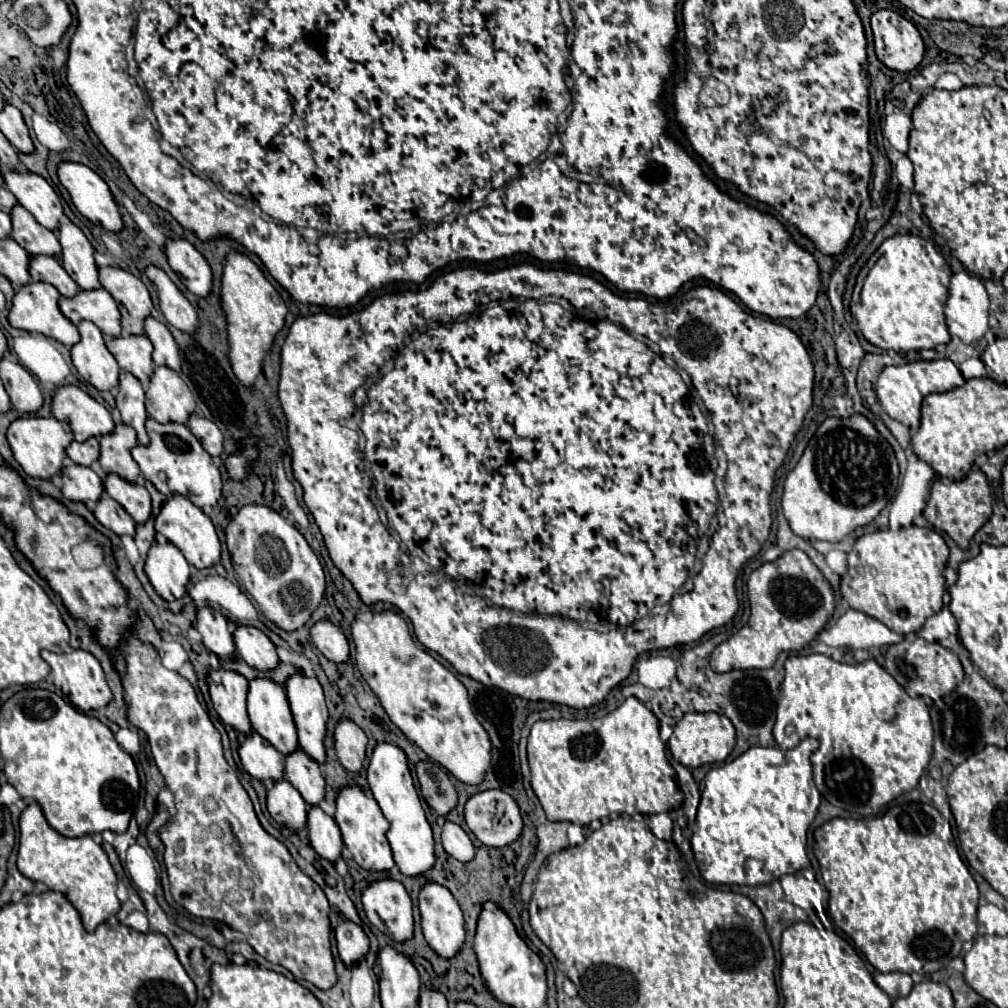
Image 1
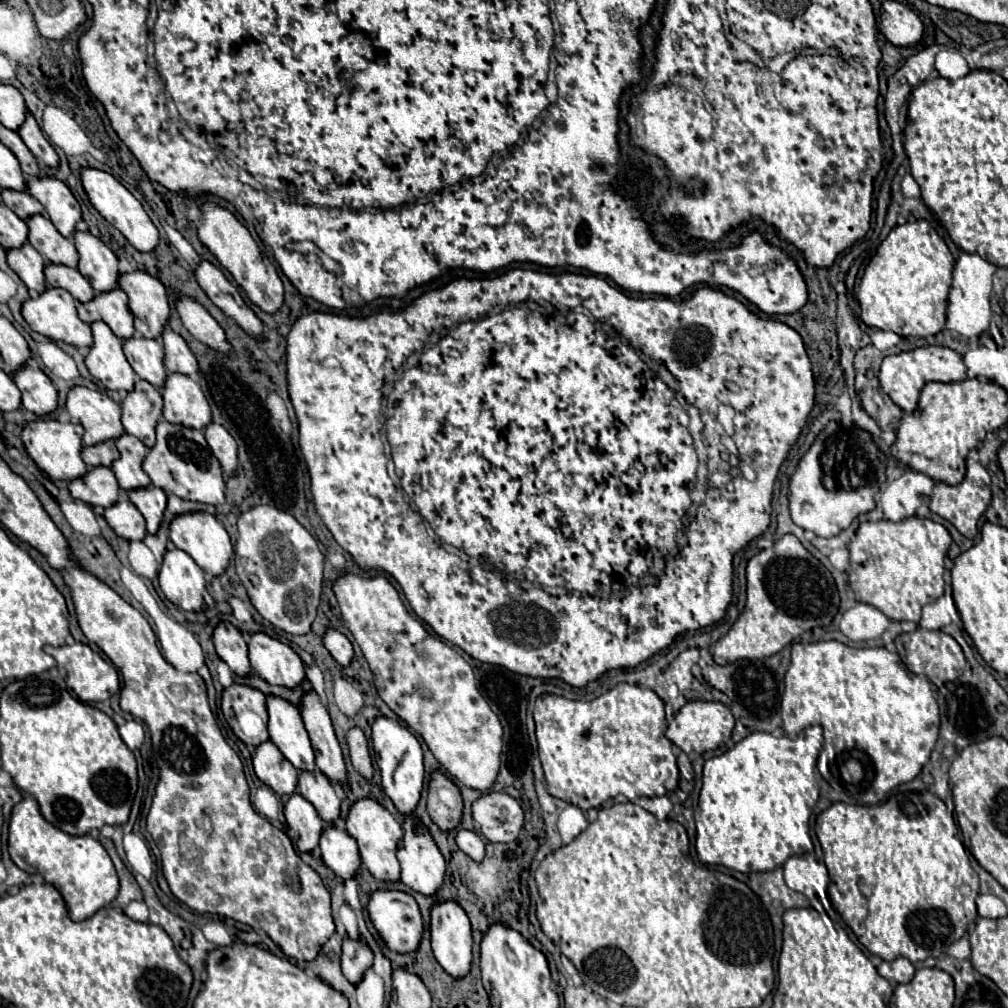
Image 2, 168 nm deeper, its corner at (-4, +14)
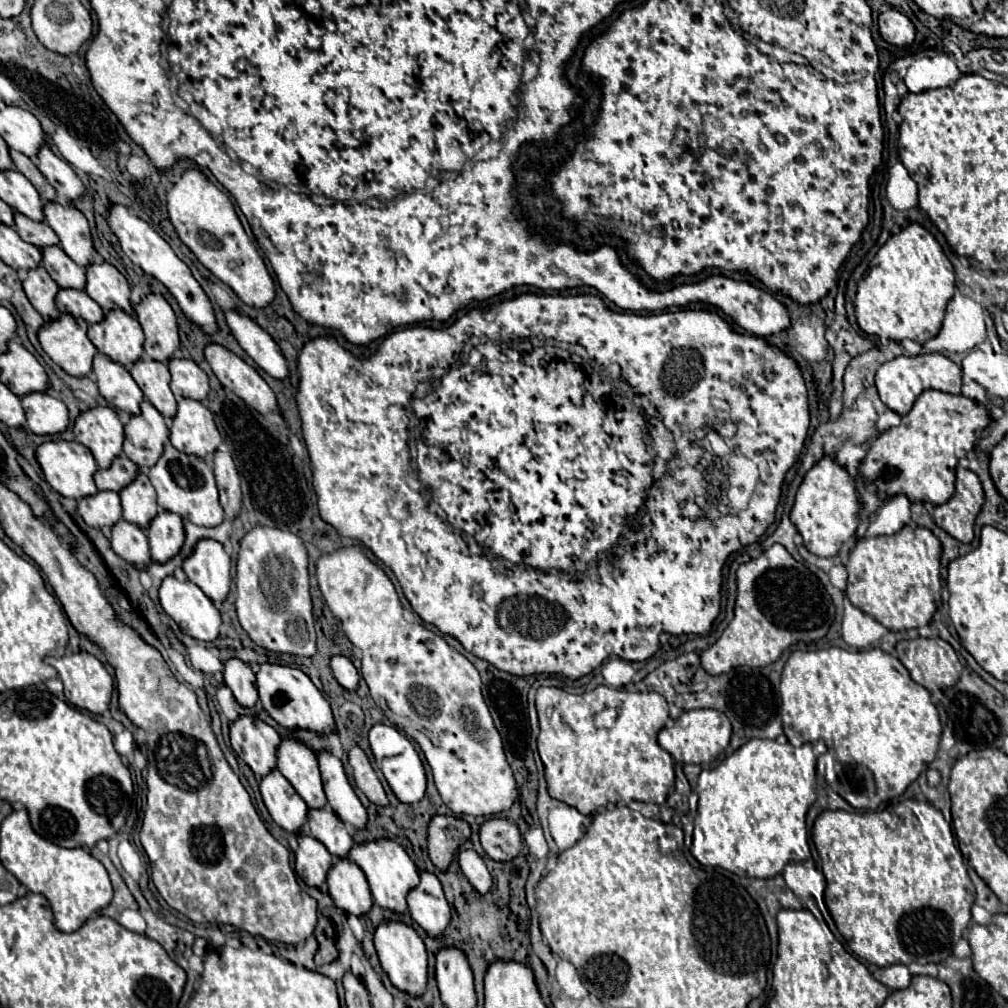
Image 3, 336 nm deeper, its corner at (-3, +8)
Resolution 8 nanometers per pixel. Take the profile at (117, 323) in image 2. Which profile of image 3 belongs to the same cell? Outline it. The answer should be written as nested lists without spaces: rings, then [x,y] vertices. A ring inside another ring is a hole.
[[[111,309],[103,321],[89,327],[91,343],[109,359],[129,367],[143,355],[143,329],[133,313]]]

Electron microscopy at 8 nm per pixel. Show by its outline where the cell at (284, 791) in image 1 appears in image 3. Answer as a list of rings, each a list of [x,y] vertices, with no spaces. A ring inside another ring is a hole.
[[[311,833],[297,835],[297,849],[295,849],[295,871],[307,883],[321,887],[329,867],[333,865],[333,855],[315,839]]]

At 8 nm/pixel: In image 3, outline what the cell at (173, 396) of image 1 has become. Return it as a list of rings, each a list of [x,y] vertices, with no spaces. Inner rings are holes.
[[[183,397],[177,401],[177,413],[171,419],[169,441],[179,451],[207,457],[219,447],[221,435],[211,411],[201,401]]]

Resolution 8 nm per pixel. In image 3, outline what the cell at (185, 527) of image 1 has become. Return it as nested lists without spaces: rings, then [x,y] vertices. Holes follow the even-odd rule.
[[[199,539],[195,549],[191,551],[191,555],[183,561],[183,571],[185,575],[203,589],[203,593],[213,599],[213,601],[223,601],[229,593],[231,587],[231,557],[227,555],[227,551],[223,549],[223,545],[215,539]]]

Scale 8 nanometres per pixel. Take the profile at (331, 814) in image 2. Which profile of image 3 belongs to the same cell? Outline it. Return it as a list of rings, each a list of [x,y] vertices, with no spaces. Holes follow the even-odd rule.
[[[331,807],[309,809],[307,827],[309,827],[309,833],[315,835],[315,839],[319,839],[335,859],[345,857],[353,847],[353,839],[347,831],[347,825],[339,819],[339,815],[335,815]]]

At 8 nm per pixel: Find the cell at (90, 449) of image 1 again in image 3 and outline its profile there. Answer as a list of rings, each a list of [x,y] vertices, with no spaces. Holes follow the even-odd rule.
[[[121,453],[119,457],[113,459],[109,469],[99,469],[95,473],[95,485],[99,489],[113,489],[113,491],[121,491],[127,483],[131,483],[131,479],[135,479],[139,467],[135,463],[131,463],[131,459],[127,459],[125,453]]]

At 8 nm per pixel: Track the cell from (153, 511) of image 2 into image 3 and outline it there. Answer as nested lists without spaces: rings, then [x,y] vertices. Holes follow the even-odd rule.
[[[159,511],[147,525],[147,537],[151,547],[151,559],[165,563],[183,545],[183,519],[171,511]]]

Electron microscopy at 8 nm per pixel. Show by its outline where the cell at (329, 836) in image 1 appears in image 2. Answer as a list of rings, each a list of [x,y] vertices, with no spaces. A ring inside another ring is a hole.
[[[326,825],[320,837],[320,851],[322,851],[324,865],[332,869],[336,877],[340,877],[342,881],[354,879],[358,875],[358,869],[362,865],[358,845],[340,827]]]

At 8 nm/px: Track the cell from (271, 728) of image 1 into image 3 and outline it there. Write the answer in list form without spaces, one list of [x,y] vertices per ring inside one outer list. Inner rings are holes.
[[[281,737],[277,747],[277,769],[291,781],[307,807],[325,807],[327,799],[321,785],[317,757],[295,737]]]

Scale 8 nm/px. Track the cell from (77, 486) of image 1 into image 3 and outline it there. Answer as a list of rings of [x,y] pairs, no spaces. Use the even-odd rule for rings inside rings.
[[[97,491],[77,501],[77,511],[91,527],[111,527],[121,519],[121,503],[117,491]]]

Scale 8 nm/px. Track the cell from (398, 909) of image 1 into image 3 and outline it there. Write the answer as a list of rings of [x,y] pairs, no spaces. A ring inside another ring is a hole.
[[[381,921],[375,927],[375,949],[379,953],[381,967],[397,989],[413,995],[423,995],[427,985],[427,953],[423,939],[411,925],[401,921]]]

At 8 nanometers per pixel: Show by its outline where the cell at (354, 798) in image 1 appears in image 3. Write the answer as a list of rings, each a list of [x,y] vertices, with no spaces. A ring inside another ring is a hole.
[[[385,837],[365,841],[365,843],[357,843],[357,845],[353,845],[353,849],[349,851],[347,857],[363,869],[363,873],[369,881],[369,887],[371,887],[371,895],[381,907],[397,911],[397,913],[407,911],[405,897],[407,897],[409,889],[419,883],[419,873],[417,873],[415,863],[409,859],[407,851],[399,843],[395,843],[391,839],[385,839]]]

